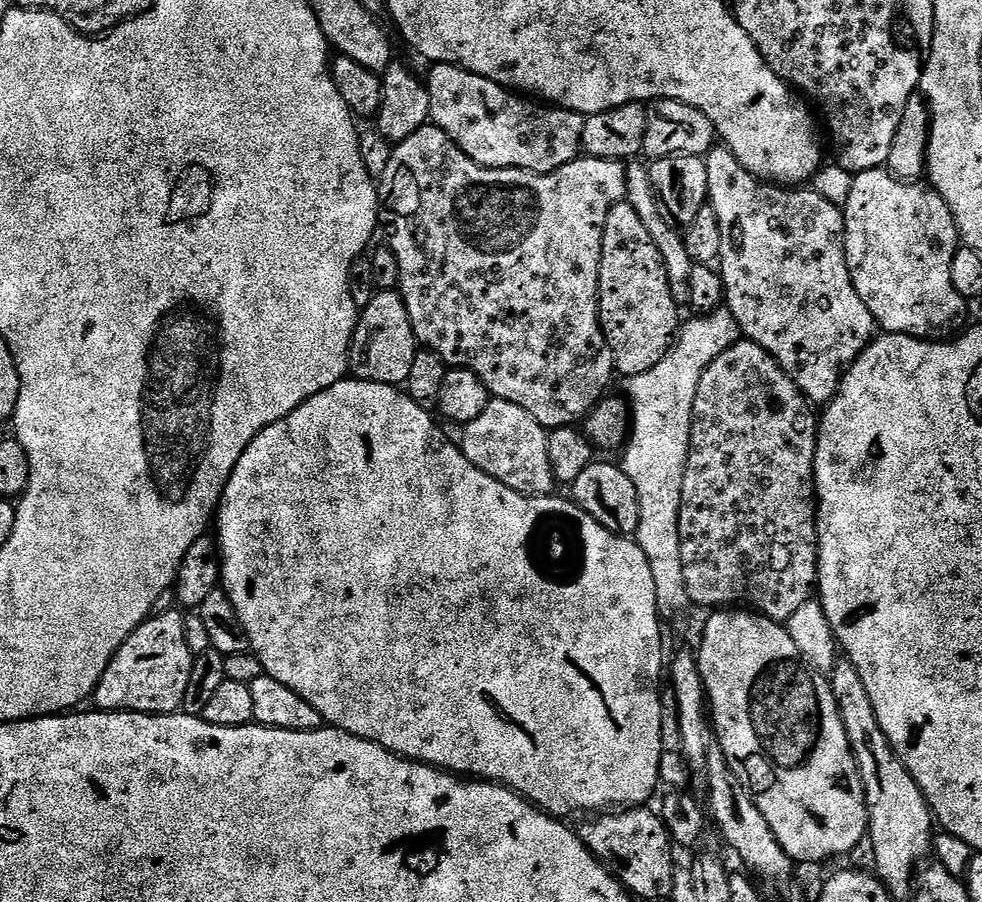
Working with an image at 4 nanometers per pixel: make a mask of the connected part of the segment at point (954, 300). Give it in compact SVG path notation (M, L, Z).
M887 167L857 172L852 178L850 198L842 206L842 211L844 214L844 249L846 250L850 278L854 282L854 290L858 290L858 298L862 298L862 302L866 302L866 310L870 310L870 314L884 332L897 332L907 336L928 338L933 334L943 333L940 332L943 328L954 327L963 318L966 301L962 298L962 294L958 294L958 290L954 290L954 282L950 279L950 262L954 262L956 249L962 244L960 231L954 222L954 214L950 210L950 206L946 206L946 202L936 193L935 188L924 182L899 180L897 176L893 176L888 171Z

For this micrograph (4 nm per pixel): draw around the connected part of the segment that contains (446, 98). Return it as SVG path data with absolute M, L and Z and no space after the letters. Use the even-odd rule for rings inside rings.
M433 63L426 75L430 120L474 162L487 168L553 172L581 155L585 117L568 108L537 102L456 64Z

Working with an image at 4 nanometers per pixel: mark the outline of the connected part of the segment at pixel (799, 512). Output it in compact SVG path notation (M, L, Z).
M741 339L730 350L718 354L698 390L694 394L694 414L690 426L690 450L686 458L686 474L682 478L682 502L678 518L678 534L682 542L682 574L688 591L688 599L693 605L707 610L728 610L733 606L747 606L751 611L765 616L768 620L786 622L794 610L799 610L802 602L813 599L818 588L818 534L816 518L816 433L818 416L813 405L804 397L804 392L788 376L786 370L769 354L752 340Z

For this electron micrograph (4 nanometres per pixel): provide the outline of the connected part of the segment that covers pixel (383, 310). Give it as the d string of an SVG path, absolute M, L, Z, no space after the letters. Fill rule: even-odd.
M377 291L370 306L359 309L356 318L352 348L348 351L351 375L357 380L369 380L379 384L407 385L417 351L418 341L412 329L410 314L399 291Z

